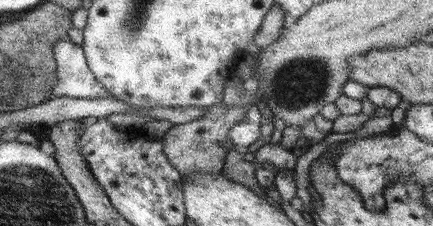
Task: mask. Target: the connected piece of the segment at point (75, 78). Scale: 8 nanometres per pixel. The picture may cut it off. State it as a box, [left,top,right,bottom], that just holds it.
[51,38,113,99]

